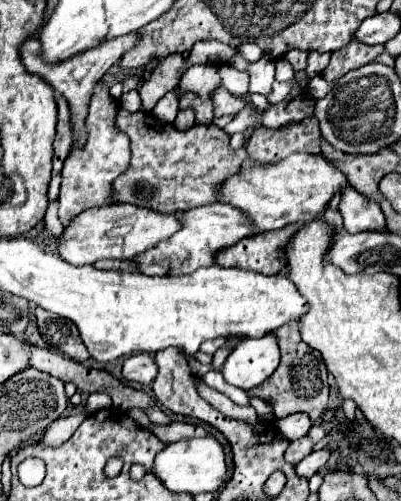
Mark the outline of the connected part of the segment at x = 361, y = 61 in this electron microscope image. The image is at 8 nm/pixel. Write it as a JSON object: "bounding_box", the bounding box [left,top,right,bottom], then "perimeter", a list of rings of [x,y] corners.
{"bounding_box":[321,40,385,82],"perimeter":[[[353,40],[345,48],[341,48],[341,50],[337,50],[337,52],[331,54],[331,62],[321,72],[321,76],[325,80],[329,80],[329,82],[335,82],[343,74],[347,74],[349,70],[355,70],[355,68],[361,68],[365,64],[375,62],[375,58],[379,54],[383,54],[383,52],[385,52],[383,46],[369,46],[369,44],[361,44],[361,42]]]}

